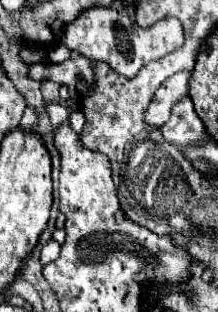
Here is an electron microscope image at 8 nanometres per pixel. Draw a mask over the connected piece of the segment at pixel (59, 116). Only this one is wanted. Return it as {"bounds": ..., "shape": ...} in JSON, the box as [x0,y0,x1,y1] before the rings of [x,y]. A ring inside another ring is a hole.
{"bounds":[45,102,69,126],"shape":[[[53,102],[51,103],[45,103],[45,112],[47,112],[47,116],[51,118],[51,124],[53,126],[59,126],[61,122],[65,122],[67,118],[69,118],[69,114],[67,114],[67,110],[63,108],[60,104],[55,104]]]}

